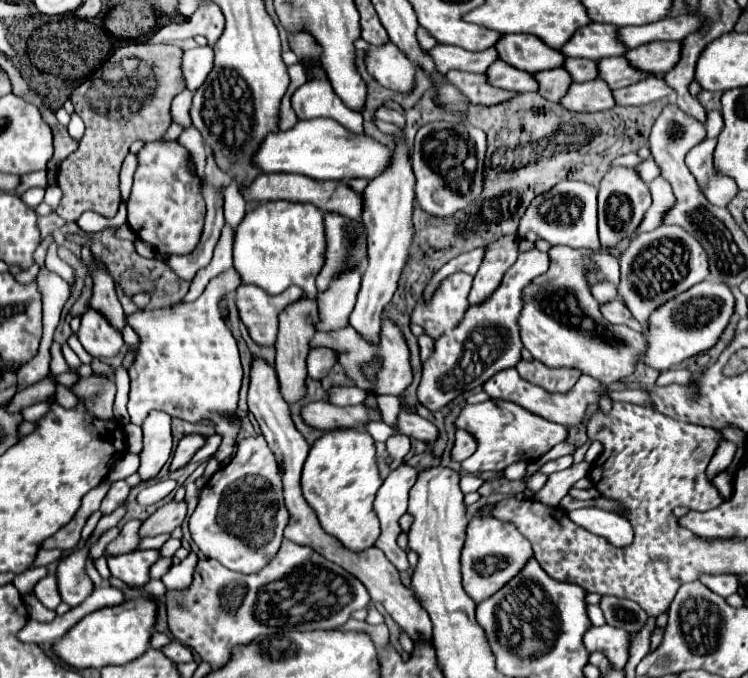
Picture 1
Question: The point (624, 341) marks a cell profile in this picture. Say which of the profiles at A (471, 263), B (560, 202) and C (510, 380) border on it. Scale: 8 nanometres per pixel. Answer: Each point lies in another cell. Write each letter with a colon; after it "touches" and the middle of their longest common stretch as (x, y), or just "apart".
A: apart
B: touches (574, 248)
C: touches (594, 378)

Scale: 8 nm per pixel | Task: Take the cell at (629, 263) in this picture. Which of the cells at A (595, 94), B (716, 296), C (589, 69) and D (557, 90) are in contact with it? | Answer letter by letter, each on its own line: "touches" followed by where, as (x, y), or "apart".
A: apart
B: touches (670, 301)
C: apart
D: apart

